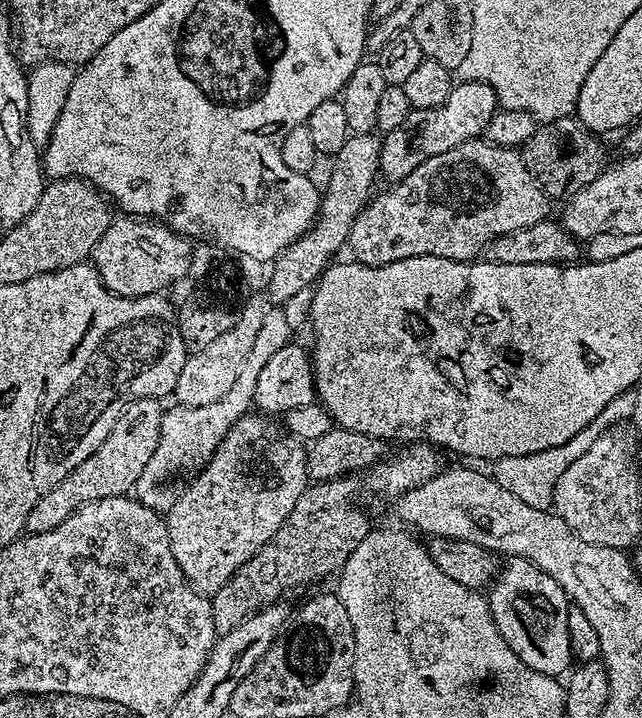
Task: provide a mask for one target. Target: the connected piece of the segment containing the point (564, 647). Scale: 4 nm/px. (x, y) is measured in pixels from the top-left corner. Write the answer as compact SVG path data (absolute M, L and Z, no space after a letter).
M518 555L509 560L512 561L505 568L503 565L499 569L490 588L492 617L508 645L526 666L553 678L563 677L574 664L568 625L570 597L562 586L558 586L556 579L537 564Z

